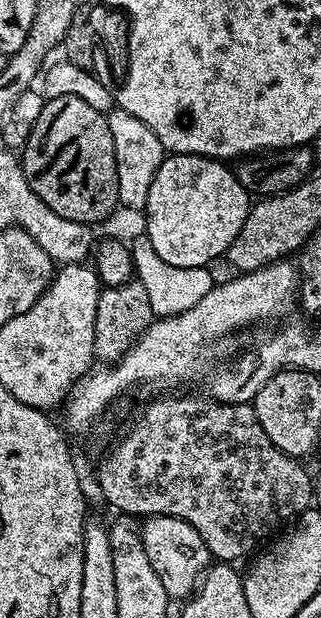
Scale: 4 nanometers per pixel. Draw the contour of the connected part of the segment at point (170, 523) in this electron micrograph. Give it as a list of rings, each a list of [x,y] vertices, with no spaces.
[[[150,515],[140,524],[143,549],[147,551],[147,561],[151,561],[151,569],[163,581],[163,589],[170,600],[185,601],[196,592],[199,580],[204,576],[211,563],[207,545],[203,545],[203,537],[187,525],[187,521],[179,521],[179,517],[166,515]]]

